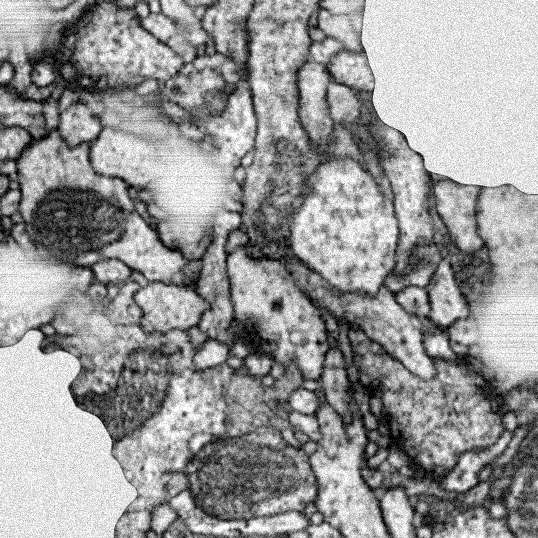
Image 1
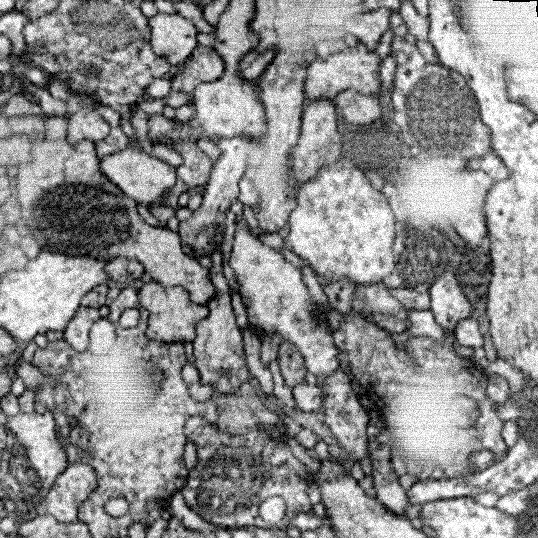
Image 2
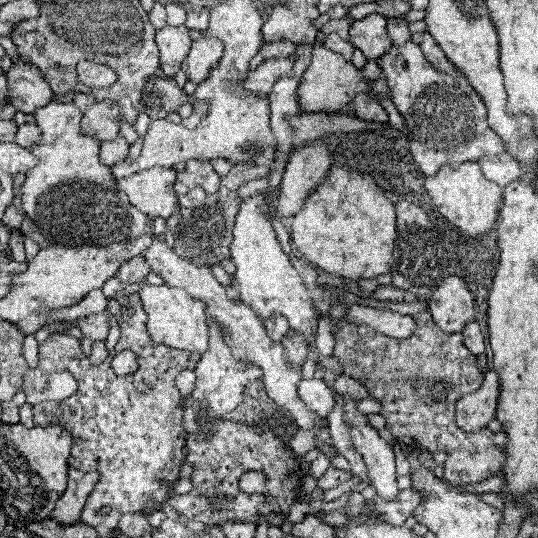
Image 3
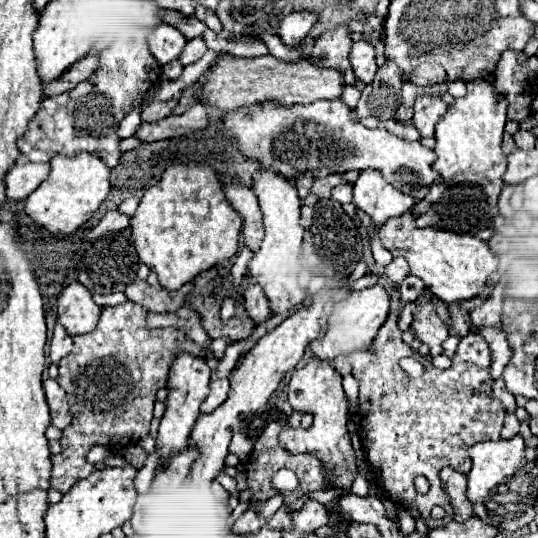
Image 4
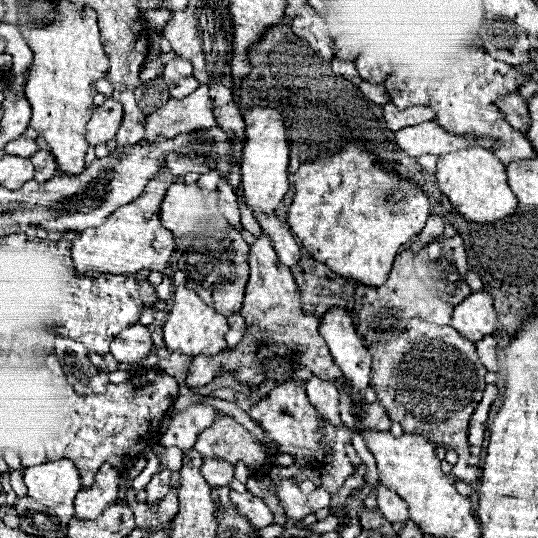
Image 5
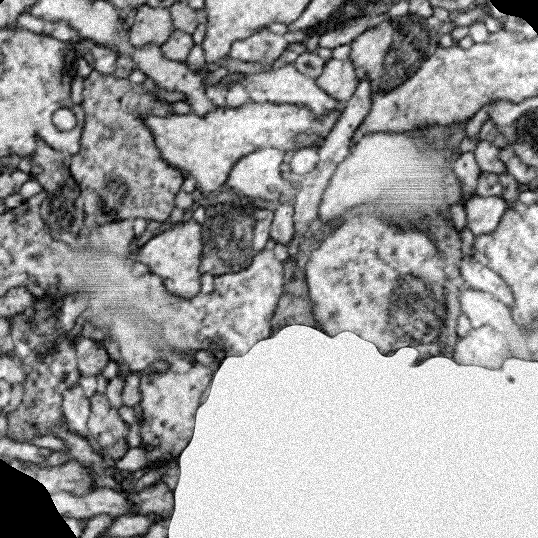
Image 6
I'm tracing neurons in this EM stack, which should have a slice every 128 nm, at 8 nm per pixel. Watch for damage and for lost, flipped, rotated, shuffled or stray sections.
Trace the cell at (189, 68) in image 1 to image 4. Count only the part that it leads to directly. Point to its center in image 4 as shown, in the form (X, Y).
(240, 46)

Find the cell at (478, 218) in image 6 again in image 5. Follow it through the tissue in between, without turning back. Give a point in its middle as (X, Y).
(374, 66)

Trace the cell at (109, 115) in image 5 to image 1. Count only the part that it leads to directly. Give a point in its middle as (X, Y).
(78, 125)

